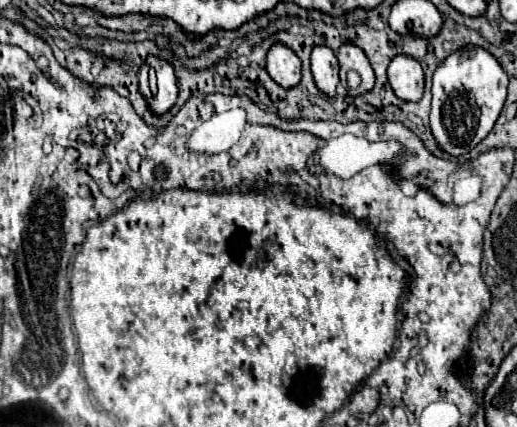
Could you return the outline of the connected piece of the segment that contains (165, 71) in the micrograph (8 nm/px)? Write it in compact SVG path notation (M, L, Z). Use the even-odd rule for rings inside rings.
M149 55L147 61L139 69L139 89L155 113L169 111L173 107L173 103L177 101L177 77L175 77L173 65L167 63L165 59ZM149 65L153 65L157 71L157 93L155 95L151 95L149 81L147 81Z

